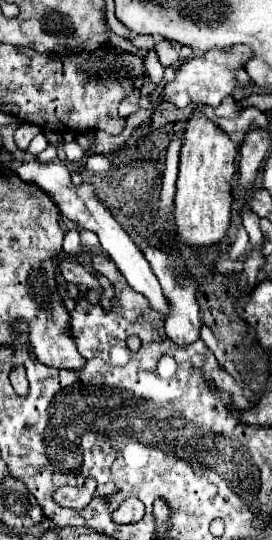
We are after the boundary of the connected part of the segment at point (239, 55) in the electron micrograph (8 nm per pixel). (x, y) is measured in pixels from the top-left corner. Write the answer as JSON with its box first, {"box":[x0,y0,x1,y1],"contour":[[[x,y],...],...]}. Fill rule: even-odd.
{"box":[159,44,251,108],"contour":[[[237,44],[227,50],[209,50],[203,56],[191,58],[179,68],[175,80],[165,84],[159,100],[167,100],[167,102],[175,104],[177,108],[185,108],[189,104],[217,108],[221,104],[221,100],[237,88],[239,82],[235,78],[235,72],[247,64],[247,58],[251,58],[251,48],[245,44]]]}

